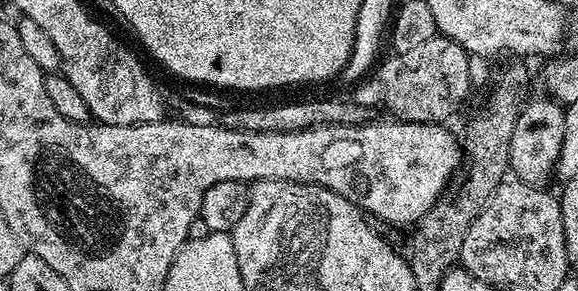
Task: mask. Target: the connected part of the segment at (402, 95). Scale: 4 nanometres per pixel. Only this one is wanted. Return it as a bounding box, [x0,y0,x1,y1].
[375,36,472,123]

